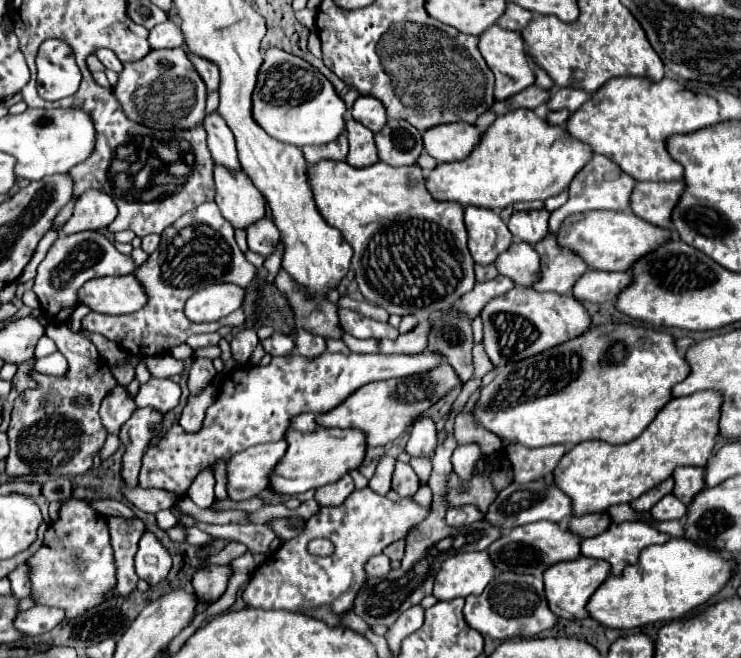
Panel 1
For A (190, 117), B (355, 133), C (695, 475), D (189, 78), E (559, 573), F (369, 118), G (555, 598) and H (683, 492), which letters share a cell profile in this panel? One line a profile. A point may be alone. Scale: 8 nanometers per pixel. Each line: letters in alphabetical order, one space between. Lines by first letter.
A D
B
C H
E G
F

